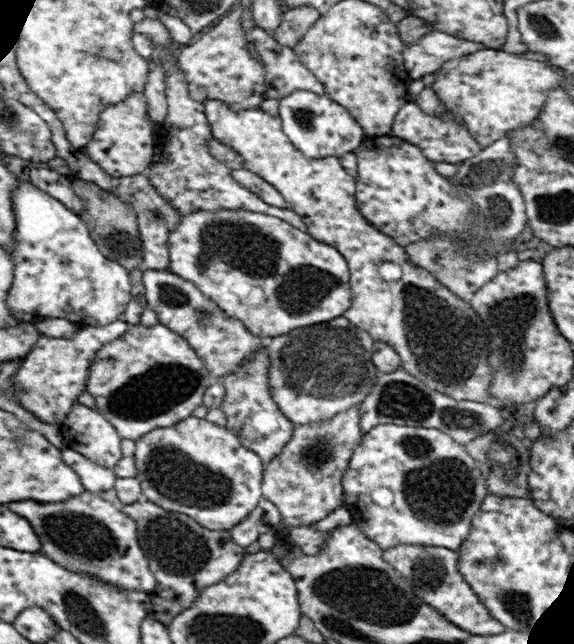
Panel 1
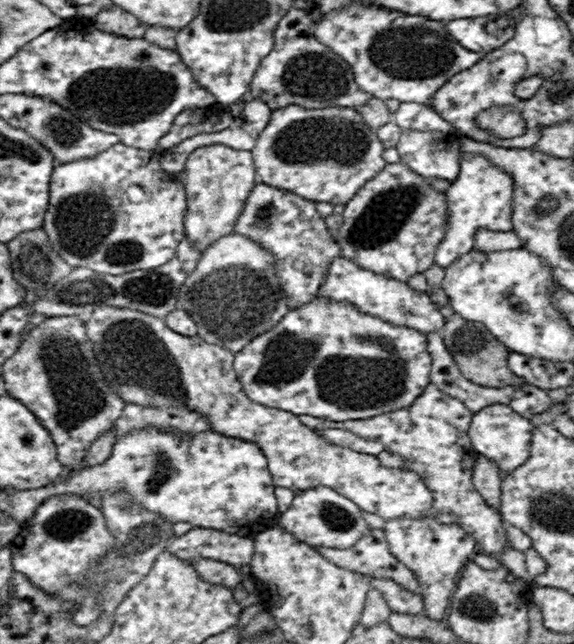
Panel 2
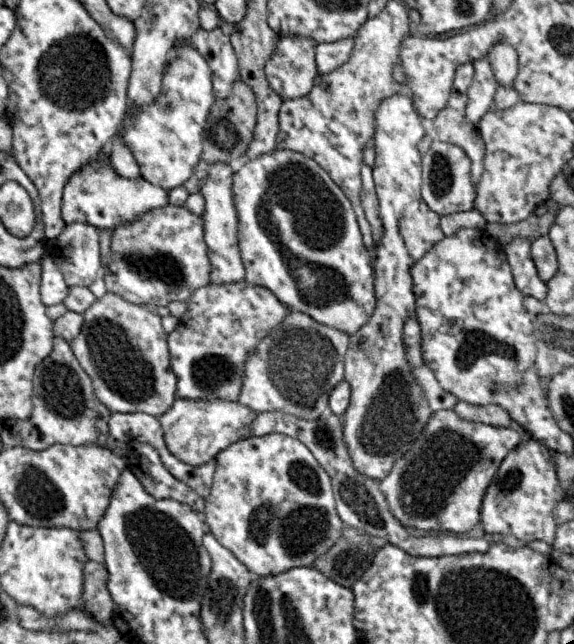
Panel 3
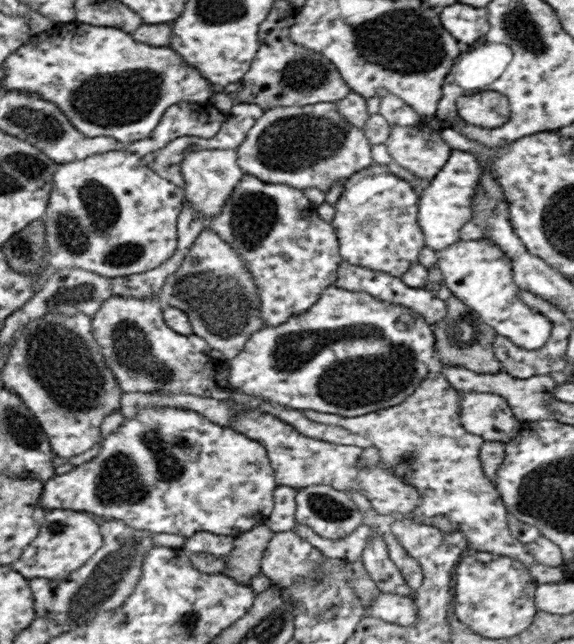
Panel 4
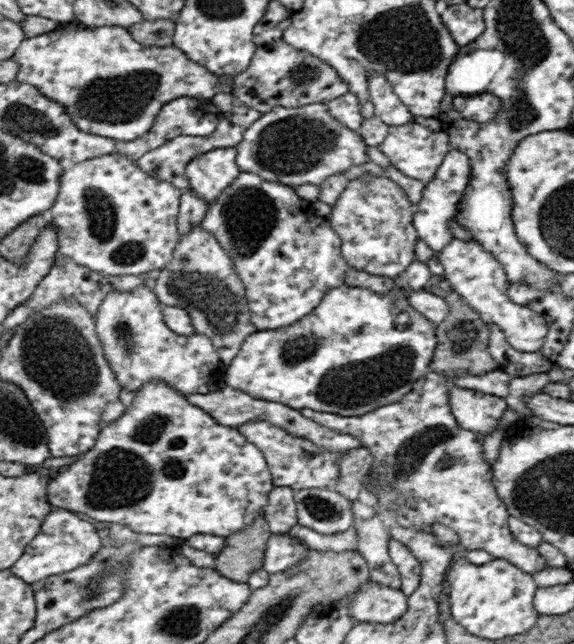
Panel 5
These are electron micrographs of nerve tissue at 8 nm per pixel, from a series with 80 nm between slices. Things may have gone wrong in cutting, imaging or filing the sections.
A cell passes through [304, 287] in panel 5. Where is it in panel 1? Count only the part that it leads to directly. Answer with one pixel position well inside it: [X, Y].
[253, 415]

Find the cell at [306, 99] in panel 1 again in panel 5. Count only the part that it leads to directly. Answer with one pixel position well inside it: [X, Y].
[322, 511]

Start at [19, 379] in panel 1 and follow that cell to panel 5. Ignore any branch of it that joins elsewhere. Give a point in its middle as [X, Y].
[431, 217]

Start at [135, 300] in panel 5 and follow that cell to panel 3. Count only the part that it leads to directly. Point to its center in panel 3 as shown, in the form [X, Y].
[389, 409]

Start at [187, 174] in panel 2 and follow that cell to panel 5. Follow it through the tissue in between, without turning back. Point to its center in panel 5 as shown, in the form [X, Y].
[209, 174]

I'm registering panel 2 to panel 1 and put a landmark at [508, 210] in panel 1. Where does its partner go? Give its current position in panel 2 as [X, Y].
[119, 505]

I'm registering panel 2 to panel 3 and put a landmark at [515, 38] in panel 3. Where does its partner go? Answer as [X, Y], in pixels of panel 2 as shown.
[416, 643]

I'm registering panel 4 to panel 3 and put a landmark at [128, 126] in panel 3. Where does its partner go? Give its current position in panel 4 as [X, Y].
[514, 249]

